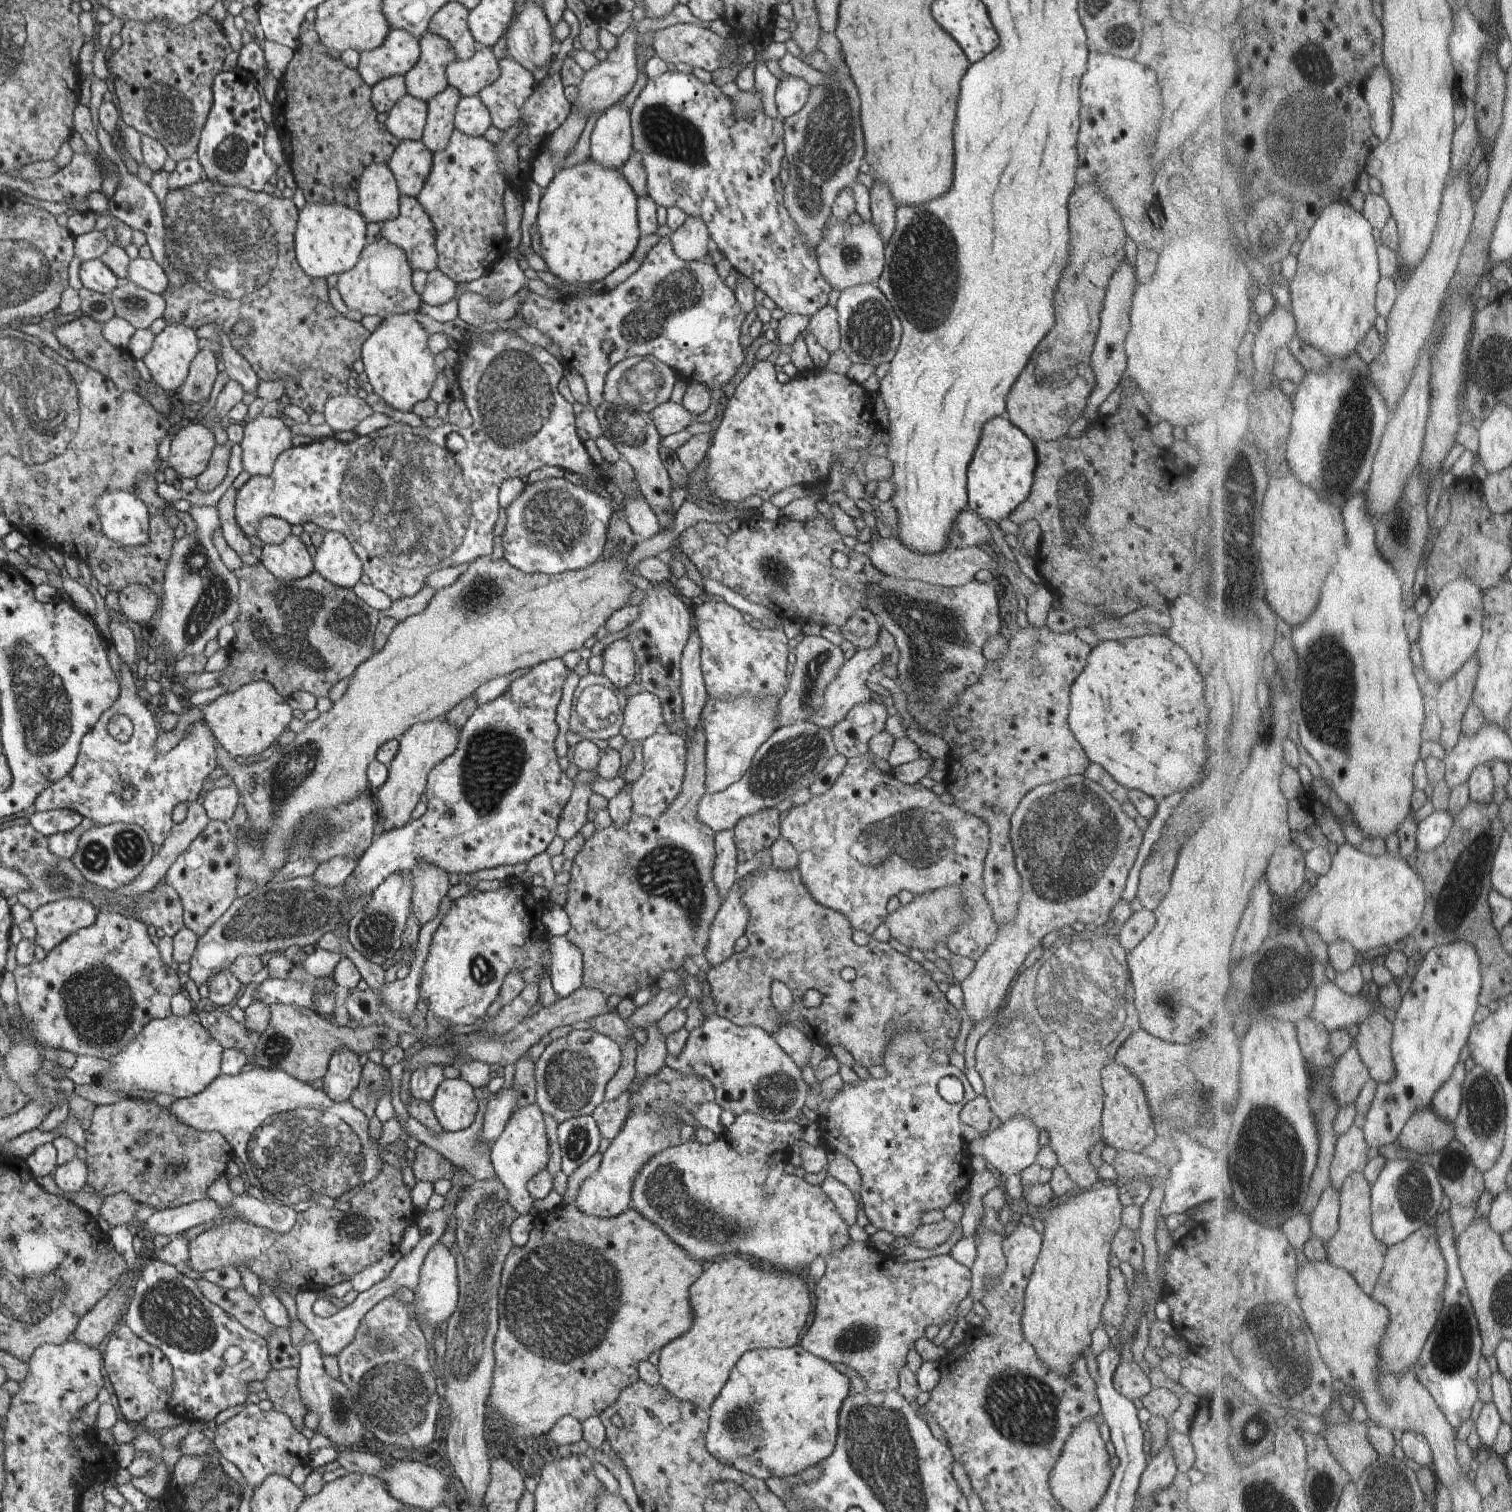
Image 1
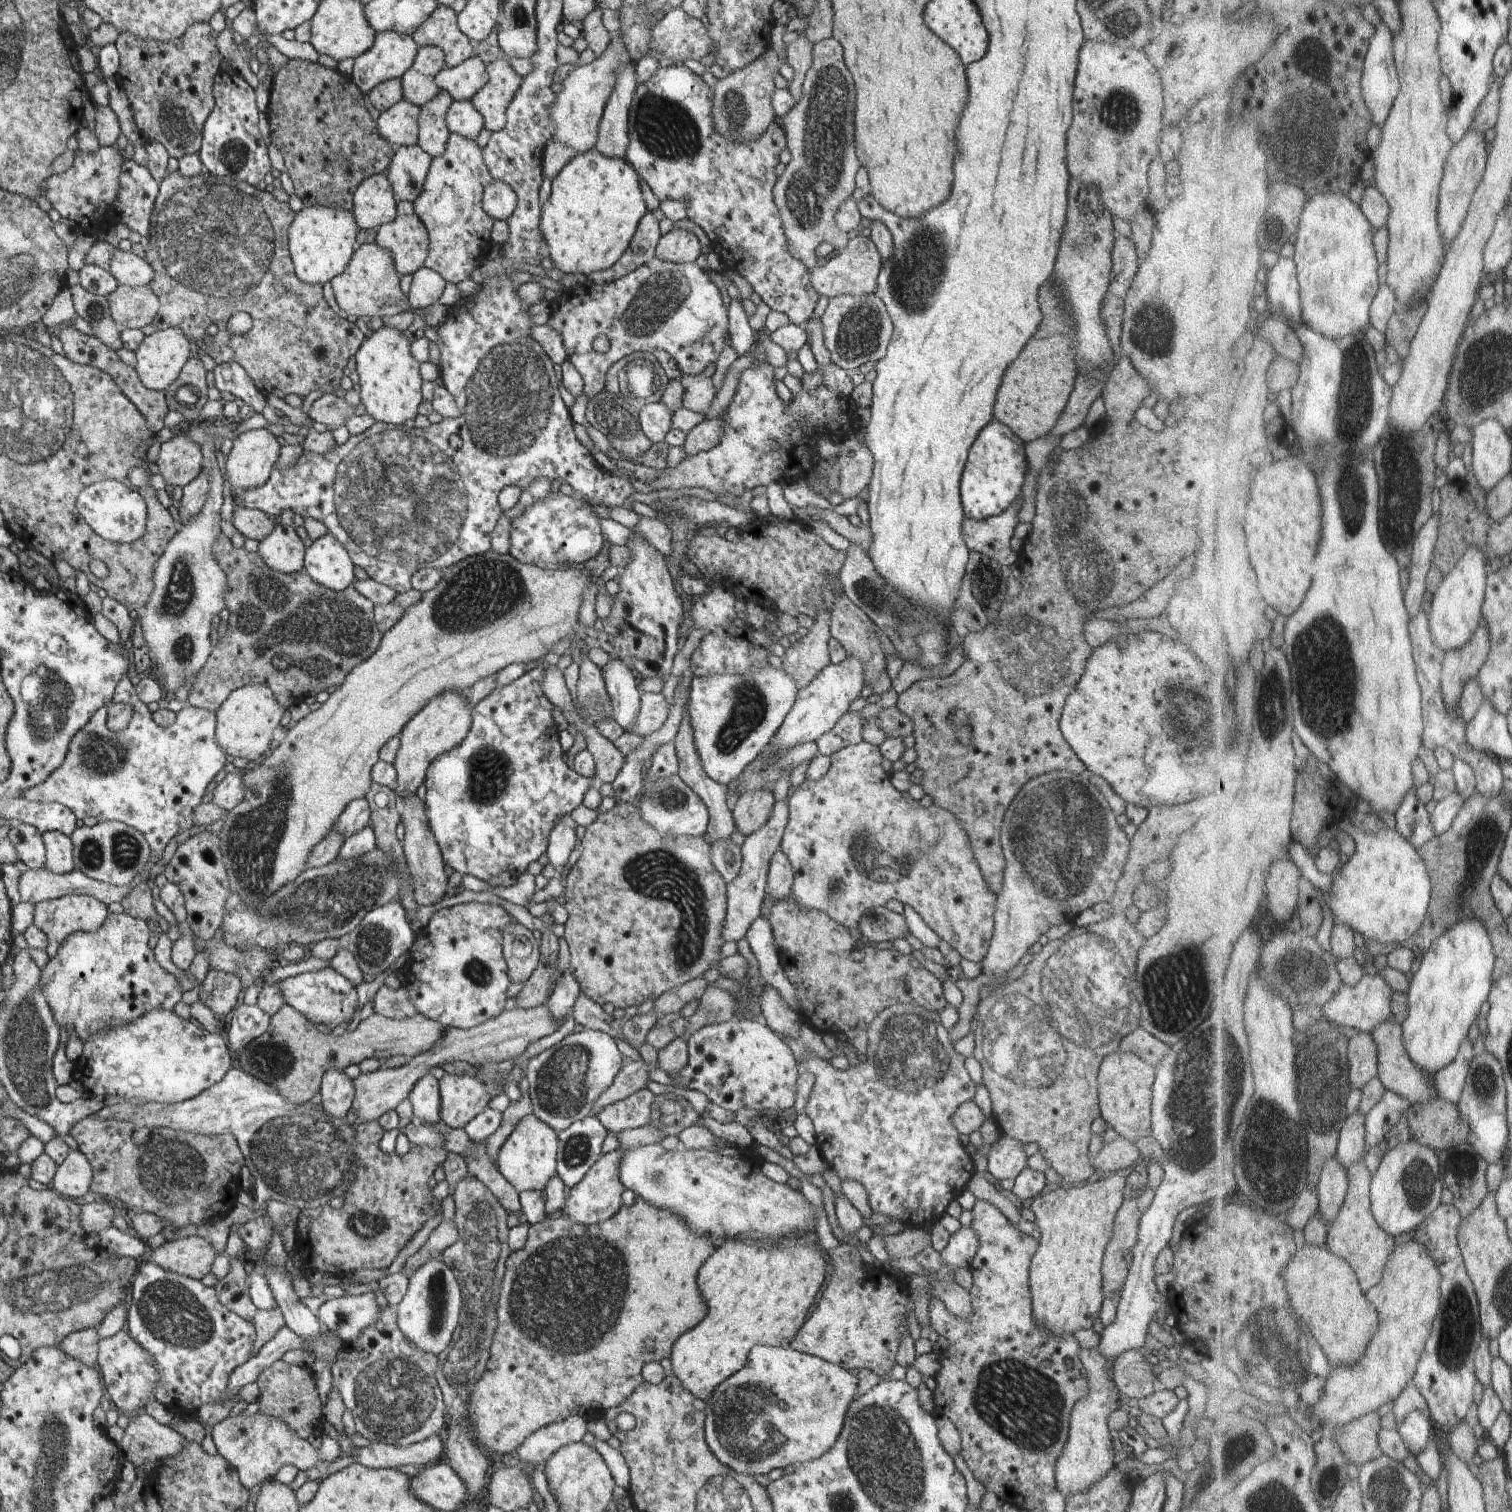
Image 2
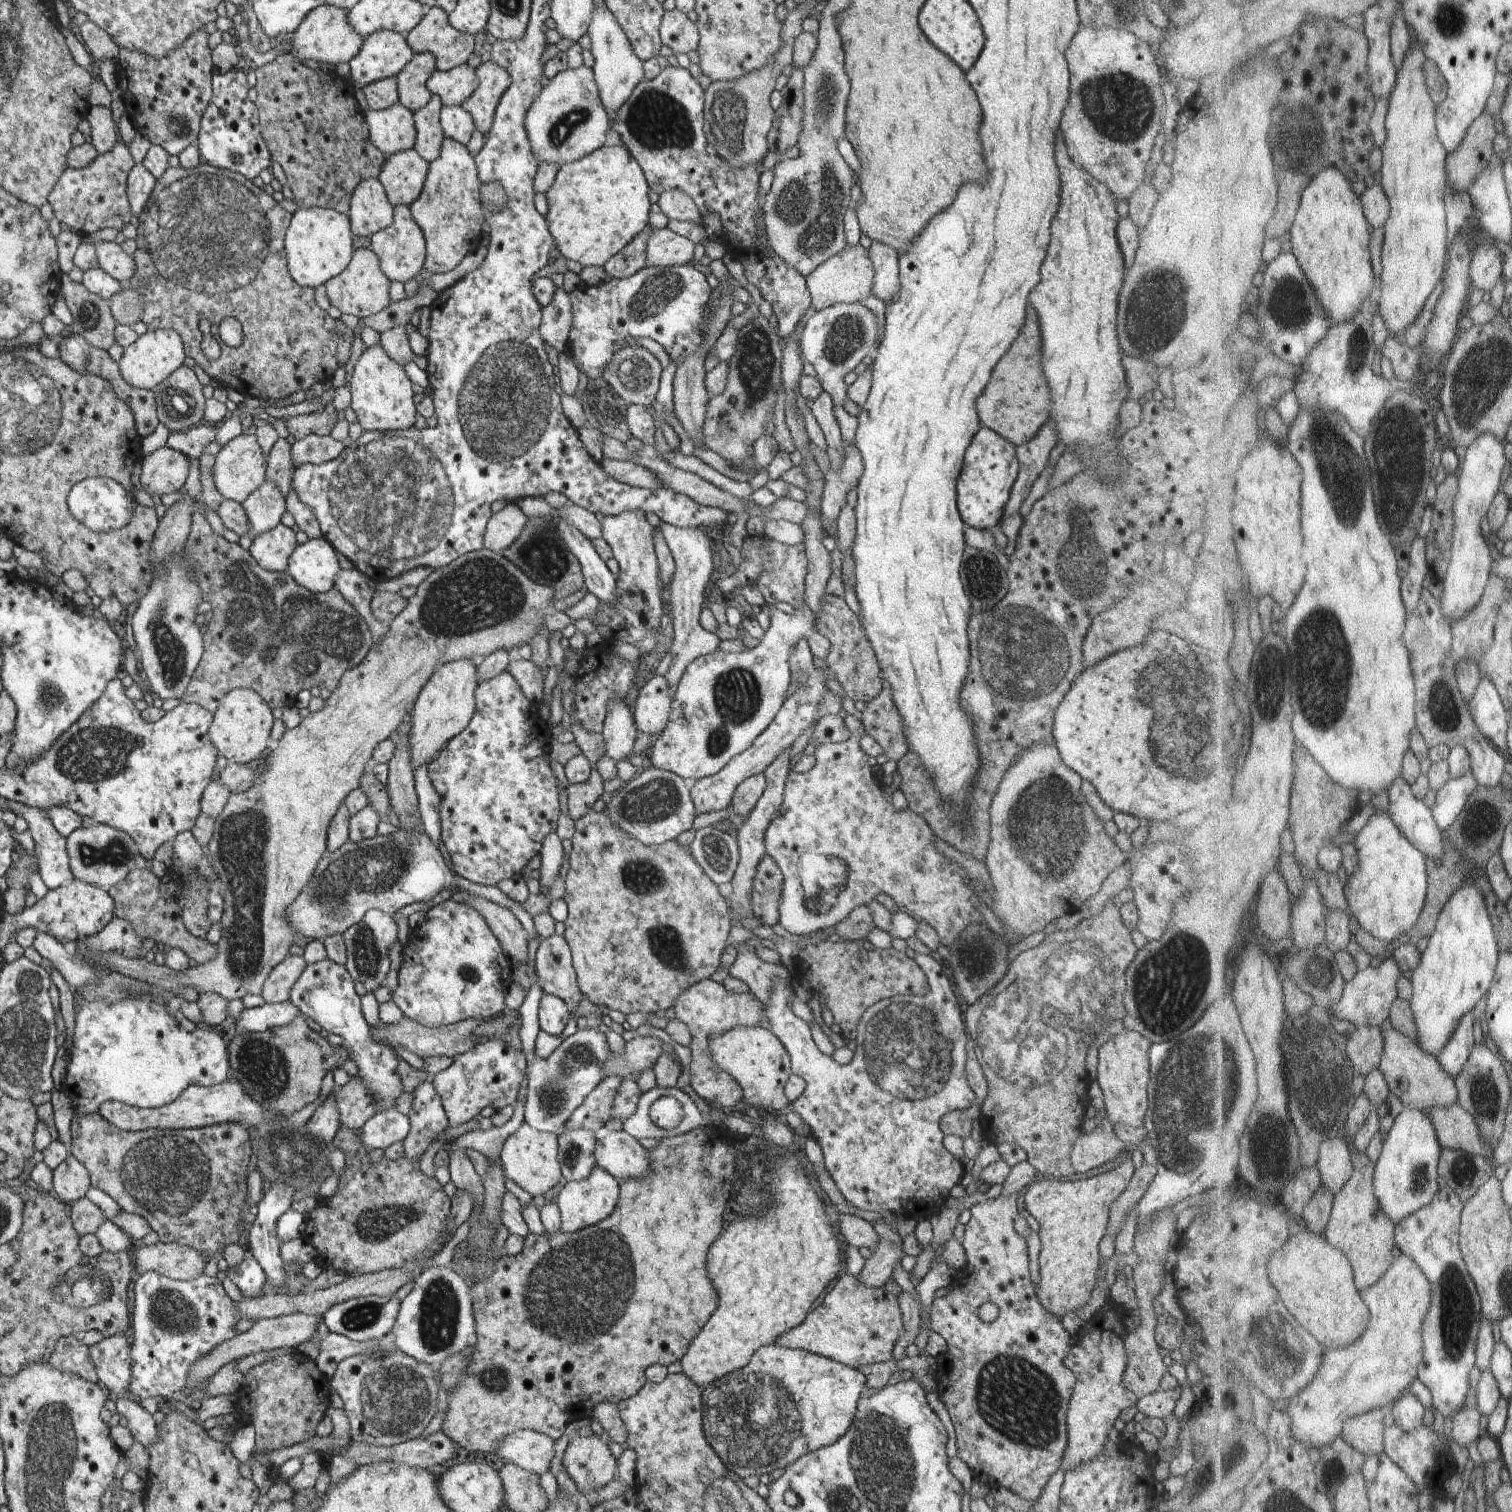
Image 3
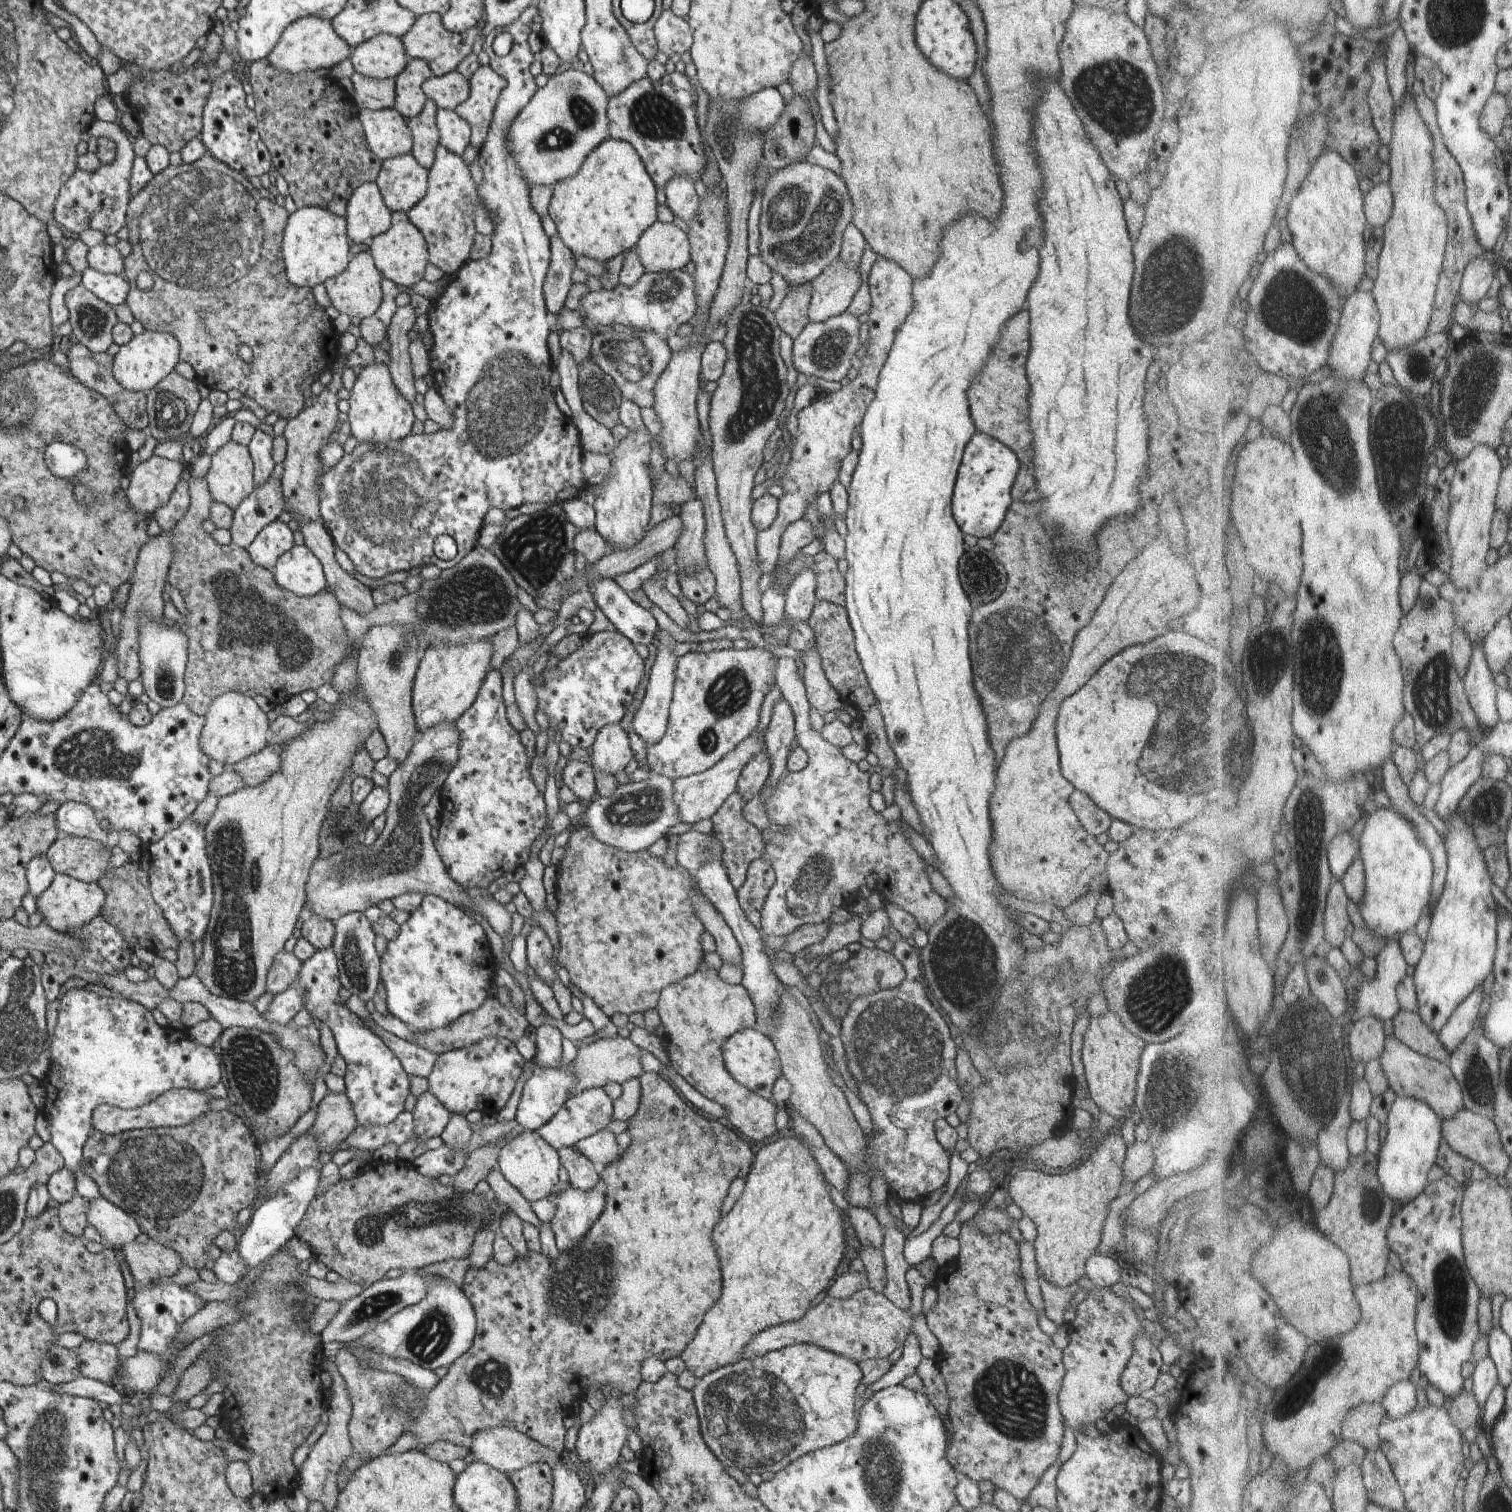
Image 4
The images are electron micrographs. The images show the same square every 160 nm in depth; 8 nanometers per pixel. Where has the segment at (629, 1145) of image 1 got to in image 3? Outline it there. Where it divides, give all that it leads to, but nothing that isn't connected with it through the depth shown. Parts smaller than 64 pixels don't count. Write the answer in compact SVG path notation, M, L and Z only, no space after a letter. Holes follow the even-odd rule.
M594 1166L591 1174L579 1182L567 1181L559 1195L553 1198L560 1216L560 1231L563 1234L575 1234L587 1226L596 1224L607 1218L617 1202L618 1182L599 1166Z

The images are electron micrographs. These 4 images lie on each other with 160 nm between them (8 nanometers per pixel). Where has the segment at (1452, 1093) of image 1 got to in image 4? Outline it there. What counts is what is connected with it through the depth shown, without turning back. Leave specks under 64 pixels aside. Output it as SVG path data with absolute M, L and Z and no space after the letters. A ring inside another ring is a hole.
M1479 986L1478 990L1475 990L1475 993L1471 994L1471 997L1467 998L1467 1001L1463 1002L1458 1010L1455 1010L1447 1026L1441 1030L1439 1037L1449 1052L1455 1052L1475 1029L1475 1020L1479 1018L1485 998L1483 988Z

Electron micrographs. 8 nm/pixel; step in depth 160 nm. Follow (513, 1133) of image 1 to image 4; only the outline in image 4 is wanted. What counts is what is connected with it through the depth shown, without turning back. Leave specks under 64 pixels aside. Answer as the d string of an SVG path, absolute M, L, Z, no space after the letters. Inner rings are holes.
M528 1129L518 1131L506 1138L500 1145L497 1156L497 1170L505 1181L517 1190L528 1203L551 1196L551 1188L558 1183L558 1152L537 1136L537 1132Z

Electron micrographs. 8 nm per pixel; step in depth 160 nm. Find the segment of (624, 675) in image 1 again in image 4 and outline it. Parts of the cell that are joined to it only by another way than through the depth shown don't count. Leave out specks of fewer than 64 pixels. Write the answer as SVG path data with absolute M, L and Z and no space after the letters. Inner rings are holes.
M607 724L595 735L591 748L591 768L594 772L616 775L632 759L625 730L619 724Z

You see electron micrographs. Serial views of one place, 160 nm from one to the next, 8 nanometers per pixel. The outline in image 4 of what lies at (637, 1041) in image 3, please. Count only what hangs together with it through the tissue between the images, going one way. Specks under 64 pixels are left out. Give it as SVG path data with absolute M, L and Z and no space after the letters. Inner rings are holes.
M618 1035L608 1039L597 1039L587 1046L577 1048L577 1054L569 1062L569 1068L577 1078L575 1086L571 1088L572 1095L589 1088L604 1088L605 1084L609 1082L620 1085L622 1082L642 1074L641 1050L628 1038L621 1038Z

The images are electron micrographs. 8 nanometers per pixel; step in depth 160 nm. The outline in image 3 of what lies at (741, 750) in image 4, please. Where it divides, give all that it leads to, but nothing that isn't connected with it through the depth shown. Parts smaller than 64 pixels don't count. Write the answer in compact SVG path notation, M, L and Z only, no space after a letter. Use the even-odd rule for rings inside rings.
M811 668L808 671L805 684L801 688L796 689L789 698L783 700L781 708L777 710L777 714L773 716L773 720L769 722L769 726L765 730L761 730L761 734L747 746L747 750L743 750L740 754L733 756L713 776L699 778L699 780L688 783L689 798L691 798L697 815L729 809L733 792L739 785L739 782L743 782L747 776L753 776L753 774L759 774L759 772L764 773L765 768L775 760L777 754L781 754L783 750L790 748L791 744L795 742L795 738L820 718L817 716L819 714L817 706L819 706L821 694L829 693L825 678L827 676L825 676L823 670Z

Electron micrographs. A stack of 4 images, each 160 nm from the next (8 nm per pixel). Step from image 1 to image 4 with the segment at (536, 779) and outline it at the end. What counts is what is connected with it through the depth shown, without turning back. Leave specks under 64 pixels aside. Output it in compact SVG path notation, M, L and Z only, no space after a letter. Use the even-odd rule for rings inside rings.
M497 669L488 672L471 707L456 719L455 728L459 730L457 761L451 766L447 780L439 790L442 805L433 846L445 866L447 876L463 889L487 889L498 878L524 867L533 841L546 825L543 794L537 791L530 778L527 756L519 734L505 718L501 678Z

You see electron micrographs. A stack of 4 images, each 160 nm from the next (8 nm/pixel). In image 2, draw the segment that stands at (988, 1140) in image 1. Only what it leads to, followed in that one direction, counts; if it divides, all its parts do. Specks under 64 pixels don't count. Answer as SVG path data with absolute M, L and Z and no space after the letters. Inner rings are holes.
M998 1137L997 1144L987 1154L987 1177L998 1182L1003 1178L1018 1176L1024 1170L1028 1158L1021 1145L1015 1138Z

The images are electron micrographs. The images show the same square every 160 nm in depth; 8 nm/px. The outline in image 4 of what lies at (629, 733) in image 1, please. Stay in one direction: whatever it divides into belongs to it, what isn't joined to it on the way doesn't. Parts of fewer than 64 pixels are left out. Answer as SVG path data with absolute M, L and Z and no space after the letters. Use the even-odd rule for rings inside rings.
M666 630L657 632L657 654L655 654L655 662L649 670L649 677L647 680L647 686L645 686L645 692L643 692L643 698L641 698L641 704L637 708L637 712L633 716L632 727L633 731L641 737L645 746L649 744L655 744L665 734L667 722L668 722L668 710L672 700L672 690L675 680L675 666L677 664L677 657L673 654L673 645L669 644L669 638L671 635Z

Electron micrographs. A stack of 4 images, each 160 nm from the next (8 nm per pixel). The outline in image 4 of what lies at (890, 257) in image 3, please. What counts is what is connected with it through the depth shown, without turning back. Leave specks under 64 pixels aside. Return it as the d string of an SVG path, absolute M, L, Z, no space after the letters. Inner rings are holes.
M877 257L871 272L869 272L868 285L871 306L867 310L867 323L863 329L863 338L866 339L867 351L862 358L862 365L857 369L857 377L850 384L843 386L837 392L827 392L814 398L809 406L797 414L797 432L795 442L791 448L791 456L781 477L783 495L778 498L777 516L769 528L757 531L755 536L755 550L757 550L757 564L759 572L771 574L775 570L778 560L780 535L791 522L803 518L805 508L815 502L823 492L829 492L833 482L838 480L841 462L851 450L851 436L855 428L860 426L867 406L873 399L877 386L878 374L883 367L884 360L899 330L911 312L913 298L911 288L913 279L903 271L895 262Z

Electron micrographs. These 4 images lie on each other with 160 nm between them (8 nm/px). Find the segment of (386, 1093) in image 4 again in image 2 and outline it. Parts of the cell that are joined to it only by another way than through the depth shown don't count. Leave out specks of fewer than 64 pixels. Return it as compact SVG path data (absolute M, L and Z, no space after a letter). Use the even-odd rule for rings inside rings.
M330 967L285 978L280 986L286 1005L293 1007L311 1023L335 1028L345 1022L355 1022L359 1005L355 985Z

